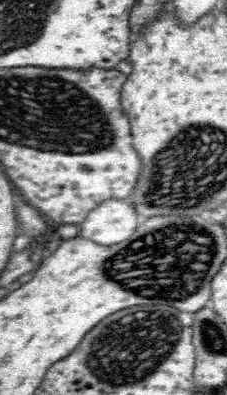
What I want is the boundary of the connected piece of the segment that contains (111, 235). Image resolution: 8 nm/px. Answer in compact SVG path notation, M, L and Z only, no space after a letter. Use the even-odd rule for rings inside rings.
M109 198L88 213L78 225L79 233L99 244L121 243L135 231L137 215L129 198Z

